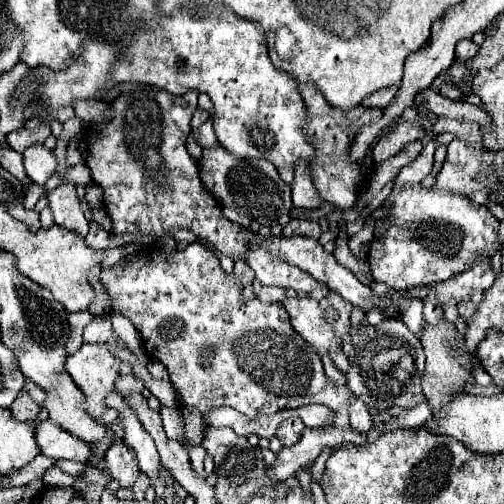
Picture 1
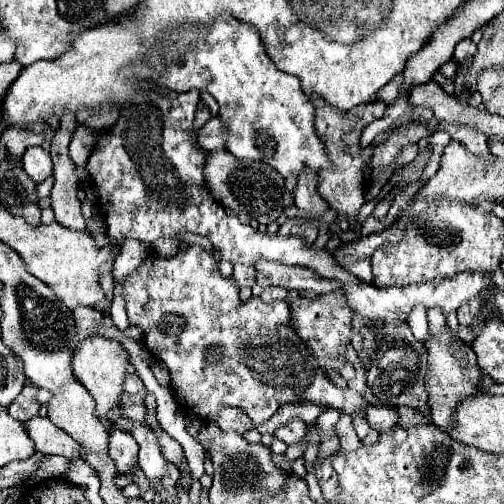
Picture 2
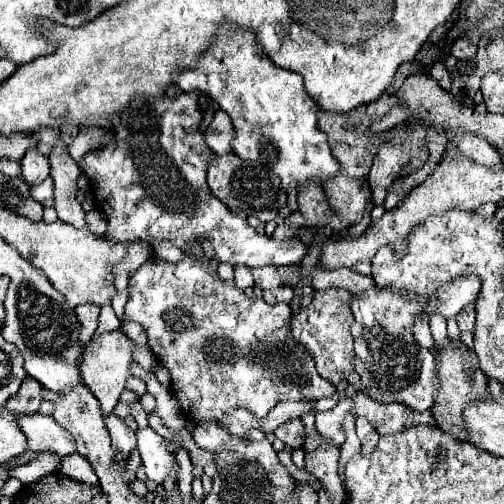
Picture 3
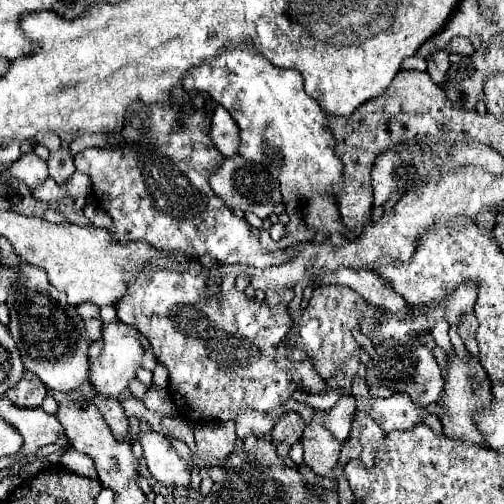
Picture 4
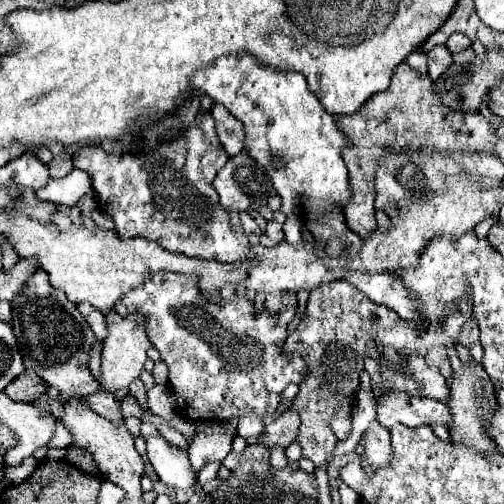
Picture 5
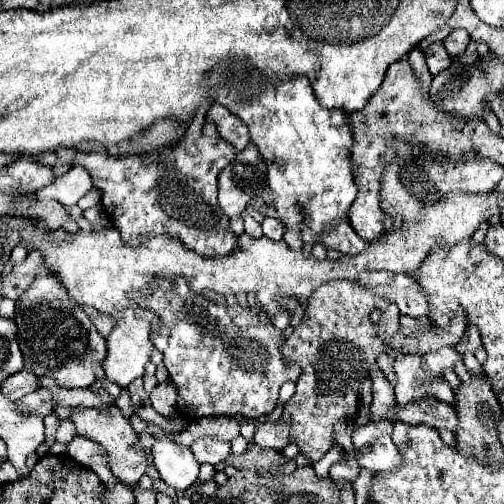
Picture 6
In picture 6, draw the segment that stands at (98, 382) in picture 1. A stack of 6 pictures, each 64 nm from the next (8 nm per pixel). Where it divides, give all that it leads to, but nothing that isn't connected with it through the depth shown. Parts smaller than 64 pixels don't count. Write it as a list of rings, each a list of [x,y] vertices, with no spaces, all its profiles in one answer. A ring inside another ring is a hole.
[[[132,308],[124,310],[116,318],[116,326],[112,328],[110,336],[106,338],[108,354],[102,362],[102,368],[110,382],[118,384],[120,388],[126,388],[132,380],[136,380],[144,374],[144,364],[146,364],[146,360],[150,360],[150,352],[154,350],[154,344],[150,342],[150,330],[152,330],[154,322],[156,322],[156,316],[150,310],[132,310]]]

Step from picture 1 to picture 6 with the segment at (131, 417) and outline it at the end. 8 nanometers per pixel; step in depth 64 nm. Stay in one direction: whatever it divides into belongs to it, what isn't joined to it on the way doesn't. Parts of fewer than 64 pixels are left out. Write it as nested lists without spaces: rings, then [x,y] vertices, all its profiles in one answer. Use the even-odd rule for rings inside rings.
[[[156,438],[150,452],[160,478],[176,490],[186,490],[198,480],[200,466],[196,466],[196,460],[188,446]]]

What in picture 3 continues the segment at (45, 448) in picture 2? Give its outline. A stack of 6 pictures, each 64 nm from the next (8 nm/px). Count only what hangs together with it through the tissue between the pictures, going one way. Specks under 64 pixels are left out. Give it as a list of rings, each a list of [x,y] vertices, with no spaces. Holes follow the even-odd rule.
[[[32,414],[32,416],[14,416],[20,430],[28,438],[28,448],[32,452],[56,452],[58,456],[70,456],[76,452],[76,442],[72,436],[56,424],[52,416]]]

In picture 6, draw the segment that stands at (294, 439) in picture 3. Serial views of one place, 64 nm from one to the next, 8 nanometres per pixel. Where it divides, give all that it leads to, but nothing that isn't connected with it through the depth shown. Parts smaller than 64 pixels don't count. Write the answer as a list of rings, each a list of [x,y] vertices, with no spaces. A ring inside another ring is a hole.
[[[262,422],[254,434],[254,442],[260,448],[274,448],[280,452],[286,444],[290,444],[290,432],[292,422]]]

